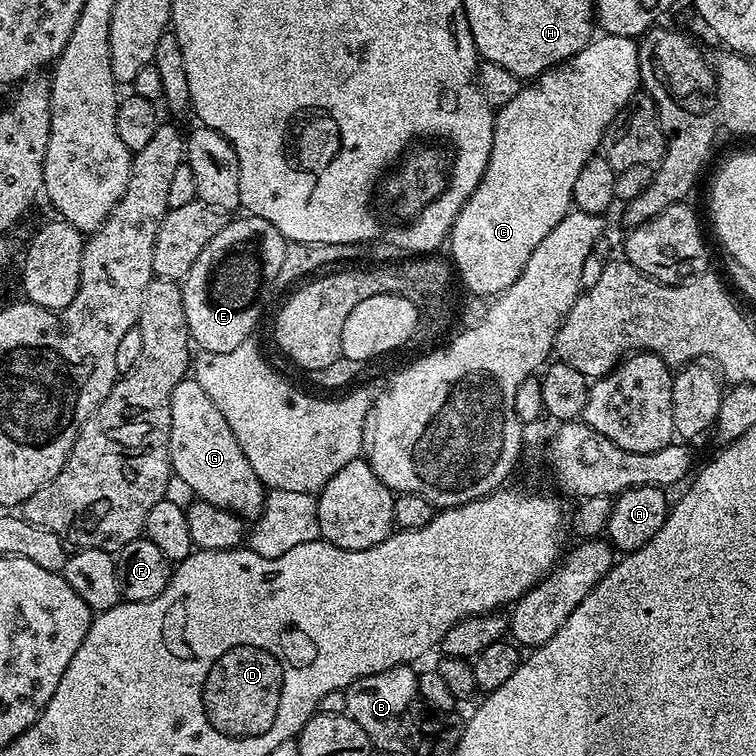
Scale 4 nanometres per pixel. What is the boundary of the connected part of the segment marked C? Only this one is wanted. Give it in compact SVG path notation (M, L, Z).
M600 34L590 41L578 54L574 54L569 58L569 60L564 60L561 64L556 64L548 69L548 71L542 73L542 75L535 77L531 82L525 83L520 89L518 98L513 98L504 109L495 113L494 119L496 125L494 126L494 138L490 146L490 158L486 162L486 170L482 174L478 186L470 194L468 201L462 206L462 210L456 213L456 221L452 223L450 233L453 260L451 260L451 263L458 273L459 283L461 285L464 283L469 288L467 291L471 295L495 298L501 292L506 291L516 281L518 274L522 274L522 270L526 266L530 254L534 254L534 246L538 246L538 242L542 242L542 238L546 238L546 234L550 234L550 230L554 230L554 226L558 226L558 222L562 222L564 215L573 207L572 191L574 190L574 182L578 178L578 173L581 172L582 166L586 166L588 160L597 155L604 138L605 130L614 122L616 115L625 111L631 105L632 97L637 95L640 87L639 43L630 36Z

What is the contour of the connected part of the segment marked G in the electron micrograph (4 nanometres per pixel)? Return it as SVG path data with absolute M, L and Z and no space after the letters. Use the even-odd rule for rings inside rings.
M186 378L174 386L174 394L170 398L170 442L168 443L168 463L171 471L193 492L197 501L213 504L216 508L225 508L227 512L235 512L245 521L255 521L264 509L266 489L258 474L254 474L254 466L246 462L246 454L242 454L242 446L234 438L234 430L230 430L226 418L222 418L222 410L214 406L210 394L198 386L195 378Z

